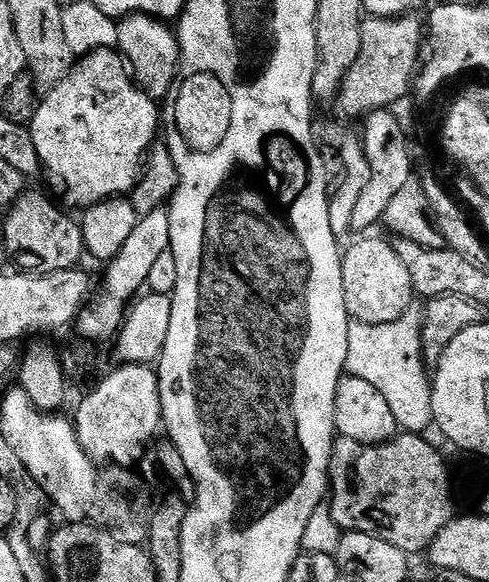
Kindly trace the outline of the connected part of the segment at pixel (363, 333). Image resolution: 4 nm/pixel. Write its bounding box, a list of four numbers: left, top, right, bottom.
[346,303,434,434]

